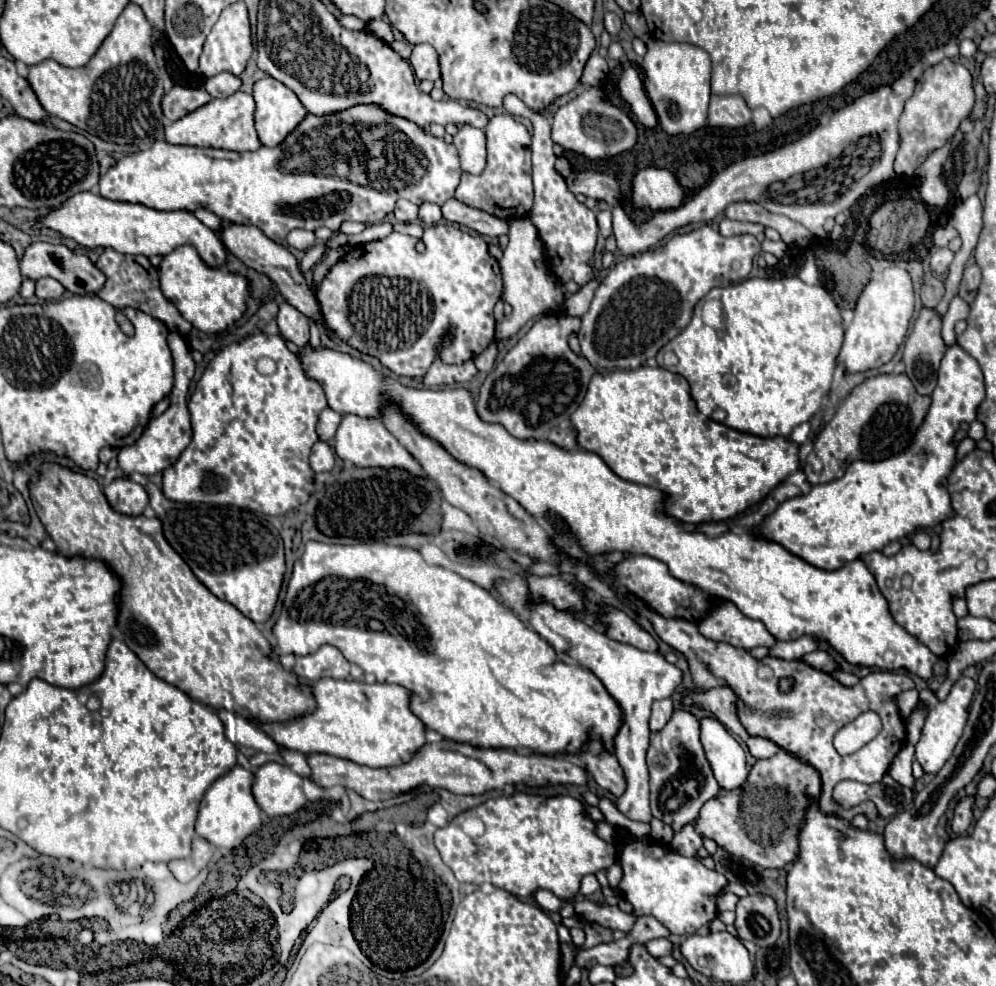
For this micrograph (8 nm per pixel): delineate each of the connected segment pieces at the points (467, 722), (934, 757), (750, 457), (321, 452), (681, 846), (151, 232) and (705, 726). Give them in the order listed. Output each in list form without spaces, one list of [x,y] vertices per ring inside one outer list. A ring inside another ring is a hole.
[[[308,542],[304,554],[294,562],[294,570],[288,582],[288,592],[284,598],[284,610],[280,612],[274,628],[274,638],[278,640],[272,646],[272,656],[306,656],[310,652],[316,652],[320,646],[330,644],[336,646],[344,658],[356,666],[360,666],[366,674],[374,674],[378,682],[382,684],[398,684],[404,686],[410,692],[410,708],[412,712],[424,722],[426,728],[432,728],[440,732],[448,740],[456,742],[468,742],[472,746],[480,748],[530,748],[532,752],[540,754],[576,754],[582,746],[582,742],[588,738],[588,732],[592,738],[600,738],[608,750],[612,750],[614,734],[618,732],[622,724],[620,708],[614,702],[614,698],[606,692],[604,684],[592,674],[578,666],[558,662],[554,650],[524,622],[520,622],[514,614],[510,614],[506,608],[502,608],[486,590],[482,590],[478,584],[458,576],[456,572],[450,572],[440,566],[430,566],[424,562],[420,552],[390,544],[354,544],[354,546],[338,546],[338,544],[322,544],[322,542]]]
[[[961,676],[958,682],[952,686],[948,698],[944,702],[940,702],[936,698],[936,694],[932,690],[922,690],[920,692],[920,702],[924,702],[928,706],[928,716],[922,728],[922,736],[920,742],[916,744],[916,760],[922,764],[924,772],[937,774],[948,758],[952,756],[958,738],[962,736],[962,730],[966,726],[968,720],[968,706],[972,702],[977,683],[973,679]]]
[[[640,366],[636,370],[614,370],[606,374],[594,374],[588,392],[570,418],[578,432],[578,446],[582,450],[598,454],[612,472],[622,480],[656,488],[664,494],[662,512],[684,524],[720,522],[744,512],[752,504],[760,502],[772,488],[776,488],[786,476],[796,472],[798,446],[788,438],[760,438],[738,432],[720,422],[704,418],[690,396],[688,382],[670,370]]]
[[[316,442],[312,446],[312,456],[310,456],[310,468],[314,472],[330,472],[334,466],[334,454],[326,442]]]
[[[694,822],[682,826],[682,830],[678,830],[674,834],[674,840],[672,840],[672,848],[676,852],[682,852],[684,856],[696,856],[698,848],[702,846],[702,836],[696,832],[694,828]]]
[[[78,192],[58,208],[52,208],[46,216],[38,218],[32,226],[34,230],[50,228],[64,238],[74,240],[84,248],[114,248],[120,254],[144,254],[144,256],[166,256],[182,244],[192,244],[200,258],[214,268],[224,266],[226,250],[216,232],[204,226],[192,212],[174,210],[174,212],[160,212],[146,208],[142,204],[126,204],[106,200],[94,192]]]
[[[704,718],[700,726],[702,726],[702,746],[720,788],[724,790],[742,788],[742,784],[748,778],[742,746],[714,718]]]

